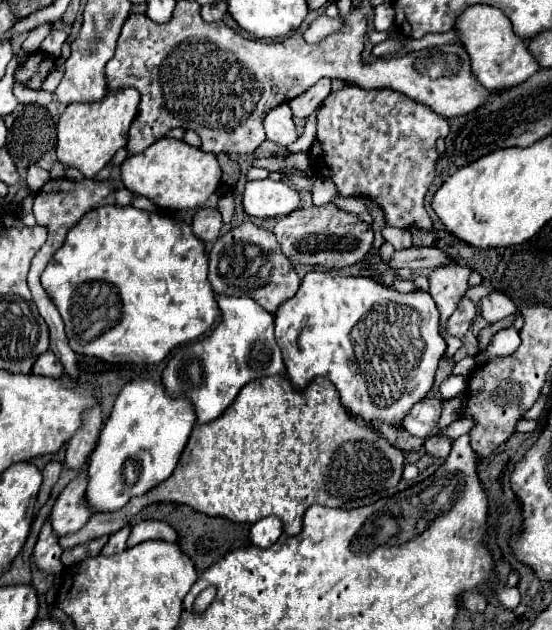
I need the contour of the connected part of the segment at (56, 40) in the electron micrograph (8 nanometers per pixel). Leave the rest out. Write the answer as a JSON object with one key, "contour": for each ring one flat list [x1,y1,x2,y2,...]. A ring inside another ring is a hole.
{"contour":[[52,30,50,36,42,42,42,52,52,56,52,58,60,58,60,52,62,52,62,44,66,40,66,34,64,30]]}

